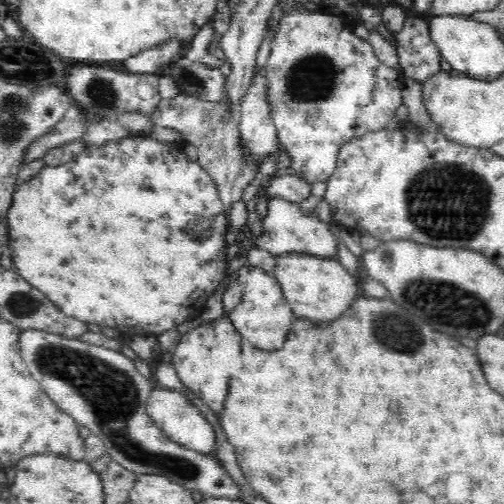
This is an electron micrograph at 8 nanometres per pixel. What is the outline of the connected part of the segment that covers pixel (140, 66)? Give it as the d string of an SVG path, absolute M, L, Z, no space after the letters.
M168 42L164 46L158 48L150 48L148 52L142 52L138 56L121 60L120 68L130 74L148 74L154 75L164 64L168 65L172 62L174 56L180 54L186 46L179 46L177 42Z

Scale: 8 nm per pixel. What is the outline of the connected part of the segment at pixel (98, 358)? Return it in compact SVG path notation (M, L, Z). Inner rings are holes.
M34 327L21 329L17 344L24 366L42 390L62 412L72 416L83 432L98 435L118 465L136 476L165 476L208 497L241 499L238 486L218 460L172 442L147 415L148 393L155 383L144 377L121 350L113 351Z

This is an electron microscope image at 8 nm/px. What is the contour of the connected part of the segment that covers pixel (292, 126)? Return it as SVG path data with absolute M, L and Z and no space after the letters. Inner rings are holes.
M298 6L289 14L285 14L280 20L279 28L274 34L271 44L271 52L268 56L266 73L268 73L268 101L271 106L271 116L276 131L277 138L282 143L284 150L292 160L291 167L297 172L297 177L305 180L307 183L313 184L315 182L326 182L328 176L334 172L336 166L337 149L352 140L352 138L360 138L364 132L382 130L387 126L395 124L396 110L402 104L402 90L404 88L404 75L400 70L384 66L376 55L368 39L362 39L355 35L353 28L348 28L348 24L342 19L342 14L326 14L318 11L310 11L304 9L303 6Z

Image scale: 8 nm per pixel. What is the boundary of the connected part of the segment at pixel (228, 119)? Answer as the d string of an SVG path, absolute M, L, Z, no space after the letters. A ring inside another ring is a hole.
M179 94L171 99L161 98L156 112L150 118L154 127L176 130L184 141L194 146L197 163L218 185L220 199L224 203L224 212L230 214L232 203L240 200L244 190L256 180L256 174L260 172L260 164L256 163L248 153L235 110L229 102L227 100L208 102L190 95Z

